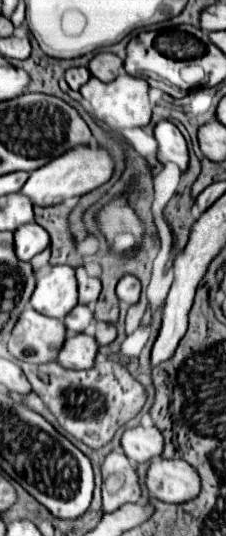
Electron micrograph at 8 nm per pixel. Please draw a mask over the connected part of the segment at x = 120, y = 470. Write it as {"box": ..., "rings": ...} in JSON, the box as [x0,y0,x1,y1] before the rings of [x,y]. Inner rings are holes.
{"box":[102,452,142,512],"rings":[[[110,452],[102,464],[102,508],[114,512],[126,502],[138,502],[142,488],[136,468],[128,462],[124,452]]]}

